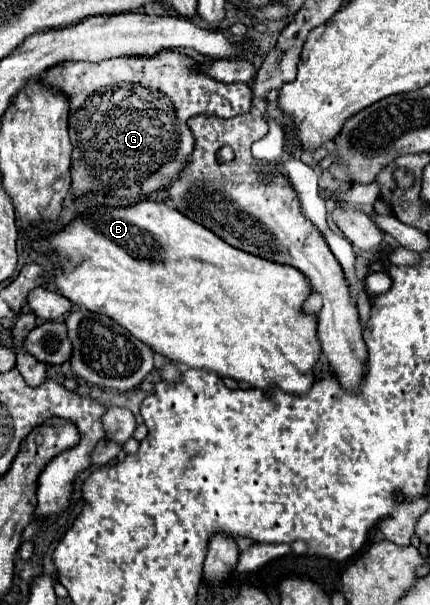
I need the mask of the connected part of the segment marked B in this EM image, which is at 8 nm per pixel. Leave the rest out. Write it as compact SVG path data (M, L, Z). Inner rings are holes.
M142 200L128 208L98 208L68 224L60 234L36 242L34 248L40 254L54 253L55 283L72 304L108 314L122 328L132 332L132 336L174 362L186 364L188 368L210 370L222 378L228 376L264 392L280 388L292 396L304 396L318 380L318 316L302 310L302 304L312 294L308 278L294 266L278 264L230 246L164 202ZM152 246L160 246L154 260Z

